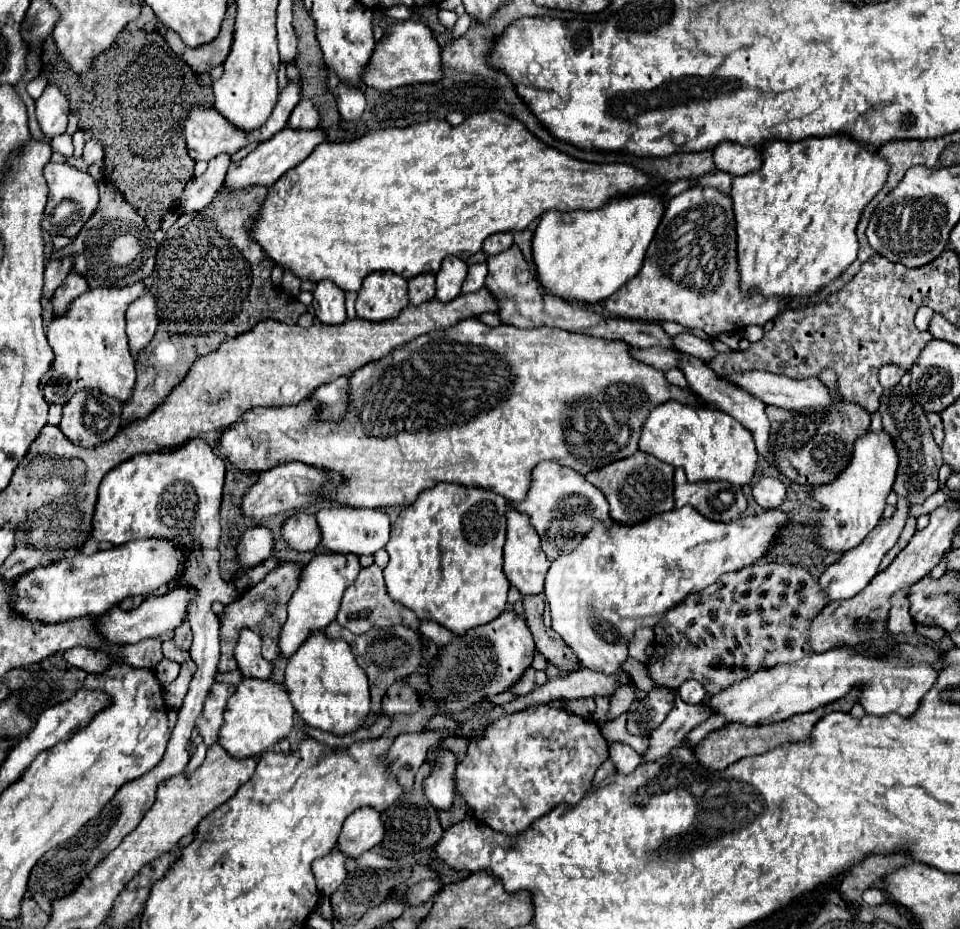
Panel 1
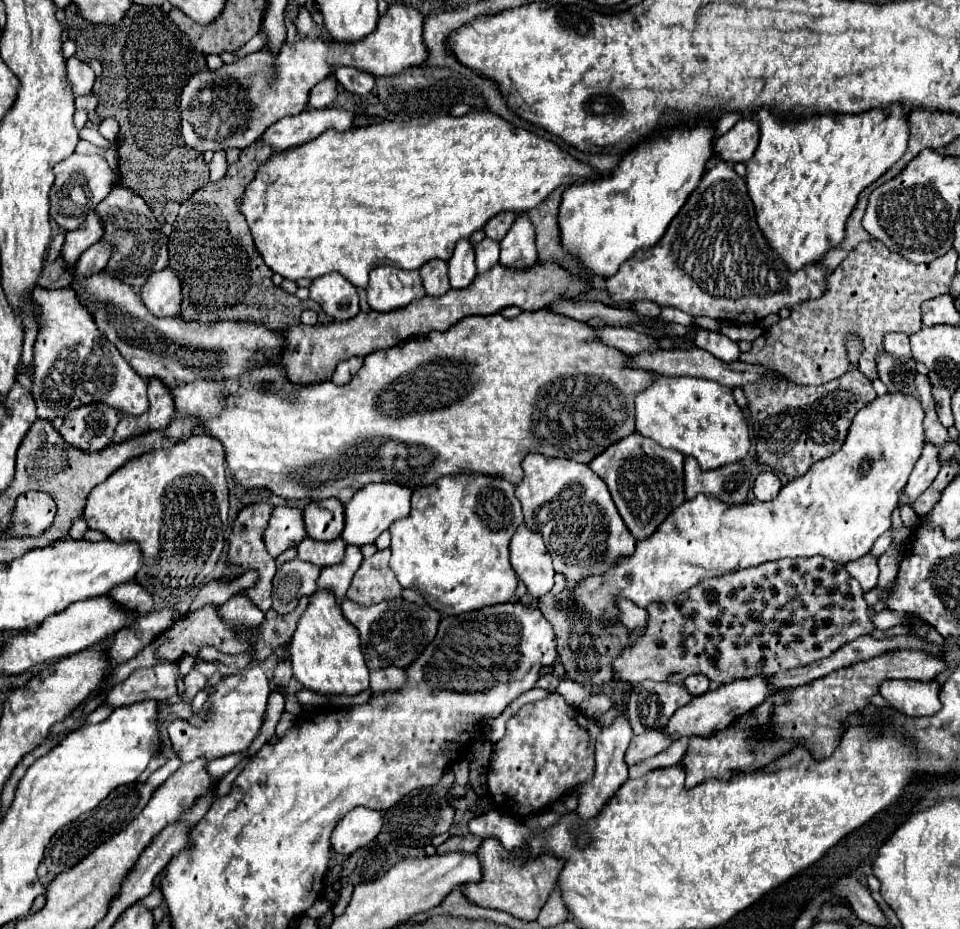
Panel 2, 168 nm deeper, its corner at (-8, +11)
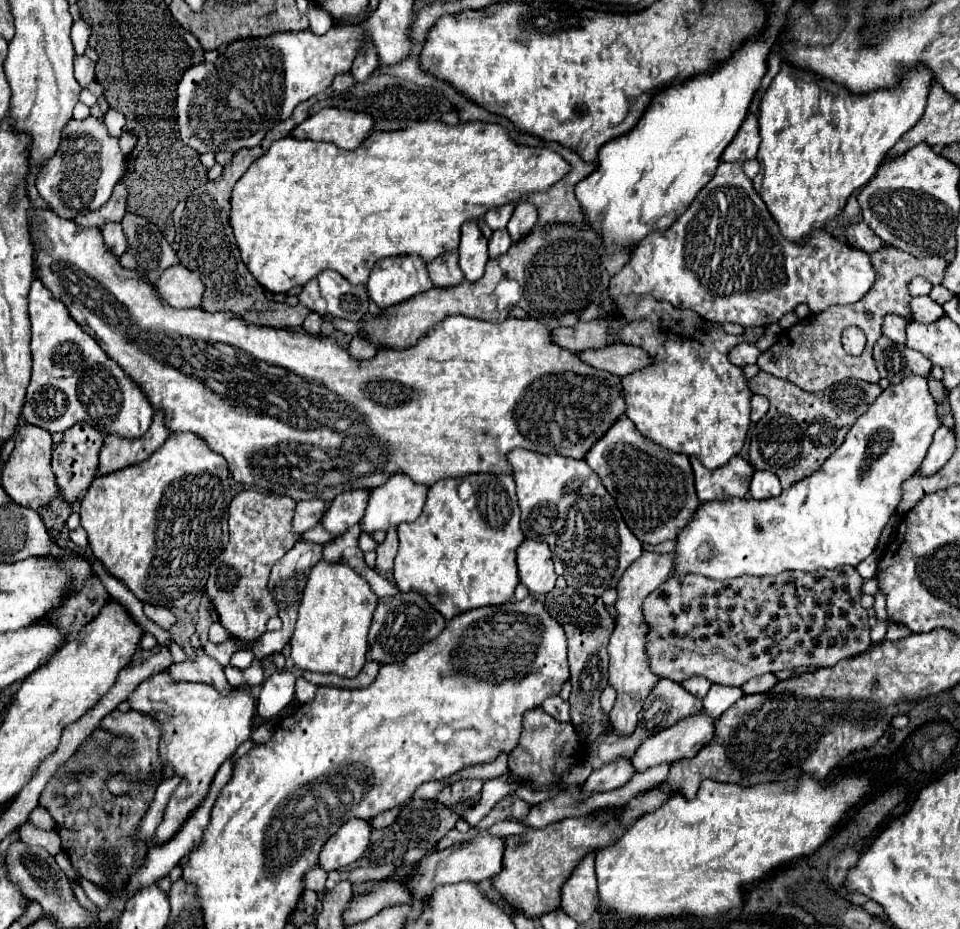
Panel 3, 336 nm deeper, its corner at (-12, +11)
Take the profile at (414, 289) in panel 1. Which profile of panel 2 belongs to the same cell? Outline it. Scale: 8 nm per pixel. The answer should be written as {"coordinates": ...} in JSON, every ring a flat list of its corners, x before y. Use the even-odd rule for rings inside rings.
{"coordinates":[[428,260,420,268,420,278,428,296,442,296,450,290,448,266,444,260]]}

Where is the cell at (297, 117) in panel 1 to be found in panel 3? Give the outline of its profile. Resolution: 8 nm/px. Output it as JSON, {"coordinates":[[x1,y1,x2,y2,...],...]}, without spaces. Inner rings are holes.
{"coordinates":[[338,74,338,76,334,78,334,82,332,82,332,90,334,90,334,94,342,94,342,92,346,92,352,84,354,84,352,74]]}

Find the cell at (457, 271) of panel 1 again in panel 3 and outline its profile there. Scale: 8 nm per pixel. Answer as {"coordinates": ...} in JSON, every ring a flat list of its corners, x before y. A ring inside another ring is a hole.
{"coordinates":[[464,222,460,234,460,268,468,282,476,282,484,274,488,262,488,240,482,236,476,222]]}

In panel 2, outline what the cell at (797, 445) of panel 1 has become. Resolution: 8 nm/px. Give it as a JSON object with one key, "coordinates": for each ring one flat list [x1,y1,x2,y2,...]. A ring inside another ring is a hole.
{"coordinates":[[850,342,848,360,852,368,828,384,792,386,780,382,758,382,742,388,754,422,756,456,762,464,772,466,790,478,798,478,804,476,812,464,840,450,856,412,866,408,876,398,872,382,856,370,860,352,862,344]]}

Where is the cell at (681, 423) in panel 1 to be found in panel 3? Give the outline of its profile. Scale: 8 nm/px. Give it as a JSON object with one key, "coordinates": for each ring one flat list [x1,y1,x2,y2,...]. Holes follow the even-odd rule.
{"coordinates":[[632,294,624,298,608,296,602,300,602,314,598,318,606,320,616,342,640,346,642,350,648,352,648,356,652,356,652,364,648,368,632,372,622,378,626,416,646,438,672,452,698,456,708,470,724,466,732,456,736,456,742,450,750,426,752,390,748,386,748,378,744,376,742,368,732,366,732,362,728,360,728,352,742,340,754,342,756,336,760,334,758,328,748,330,748,334,744,336,732,336,726,334,722,328,706,326,696,312,672,308,672,304,654,300,650,294,648,296],[612,304,616,306,618,316,614,316]]}

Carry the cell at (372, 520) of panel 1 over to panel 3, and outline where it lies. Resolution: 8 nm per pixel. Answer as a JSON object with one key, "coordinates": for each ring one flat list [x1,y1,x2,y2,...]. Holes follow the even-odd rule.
{"coordinates":[[396,474,386,484,370,492,368,508,362,518,362,532,372,534,376,530,388,530,400,522,414,522,426,502,428,486,416,484,406,474]]}

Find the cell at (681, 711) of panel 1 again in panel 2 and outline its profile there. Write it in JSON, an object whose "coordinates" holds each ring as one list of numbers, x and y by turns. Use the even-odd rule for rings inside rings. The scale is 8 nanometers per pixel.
{"coordinates":[[664,728,662,730,648,730,648,732,632,738,630,748,626,752,626,762,628,762,628,766,638,764,646,758,652,758,652,756,660,754,670,744,672,744,672,740,668,738,668,734,664,734]]}

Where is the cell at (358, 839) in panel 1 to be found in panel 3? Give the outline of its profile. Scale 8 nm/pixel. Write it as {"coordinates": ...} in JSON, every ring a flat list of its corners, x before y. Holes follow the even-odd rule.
{"coordinates":[[348,820,342,830,338,830,322,848,318,856,318,866,326,872,340,870,348,864,354,864,364,850,368,848,370,840,370,824,368,820]]}

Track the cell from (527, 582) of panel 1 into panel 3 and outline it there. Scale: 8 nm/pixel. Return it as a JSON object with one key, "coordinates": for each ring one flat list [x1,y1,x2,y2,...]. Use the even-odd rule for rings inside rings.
{"coordinates":[[524,540,516,552,520,582,530,590,530,594,548,594,556,582,548,544,538,540]]}

